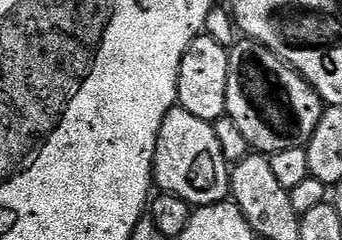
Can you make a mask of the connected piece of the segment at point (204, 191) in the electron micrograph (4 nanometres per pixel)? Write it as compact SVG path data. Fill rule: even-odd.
M179 106L171 108L162 122L162 130L156 139L152 175L155 187L160 188L161 193L182 198L189 206L223 204L230 196L230 164L223 157L222 146L219 145L219 139L215 137L213 125L202 118L194 118L194 114Z

